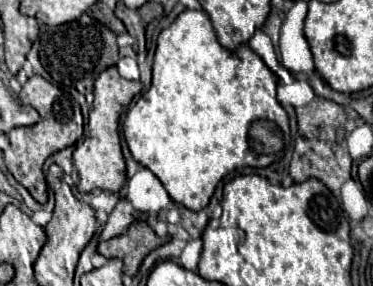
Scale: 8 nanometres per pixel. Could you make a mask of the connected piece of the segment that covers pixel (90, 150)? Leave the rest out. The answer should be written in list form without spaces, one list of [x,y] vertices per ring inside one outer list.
[[[107,68],[99,74],[95,80],[95,100],[93,100],[87,131],[87,138],[83,139],[83,144],[75,146],[73,152],[73,164],[79,172],[79,192],[91,192],[93,188],[99,190],[109,190],[109,192],[119,192],[121,186],[125,184],[125,160],[121,154],[121,138],[119,138],[119,114],[123,108],[129,106],[135,94],[141,92],[141,82],[131,82],[119,76],[117,68]]]

